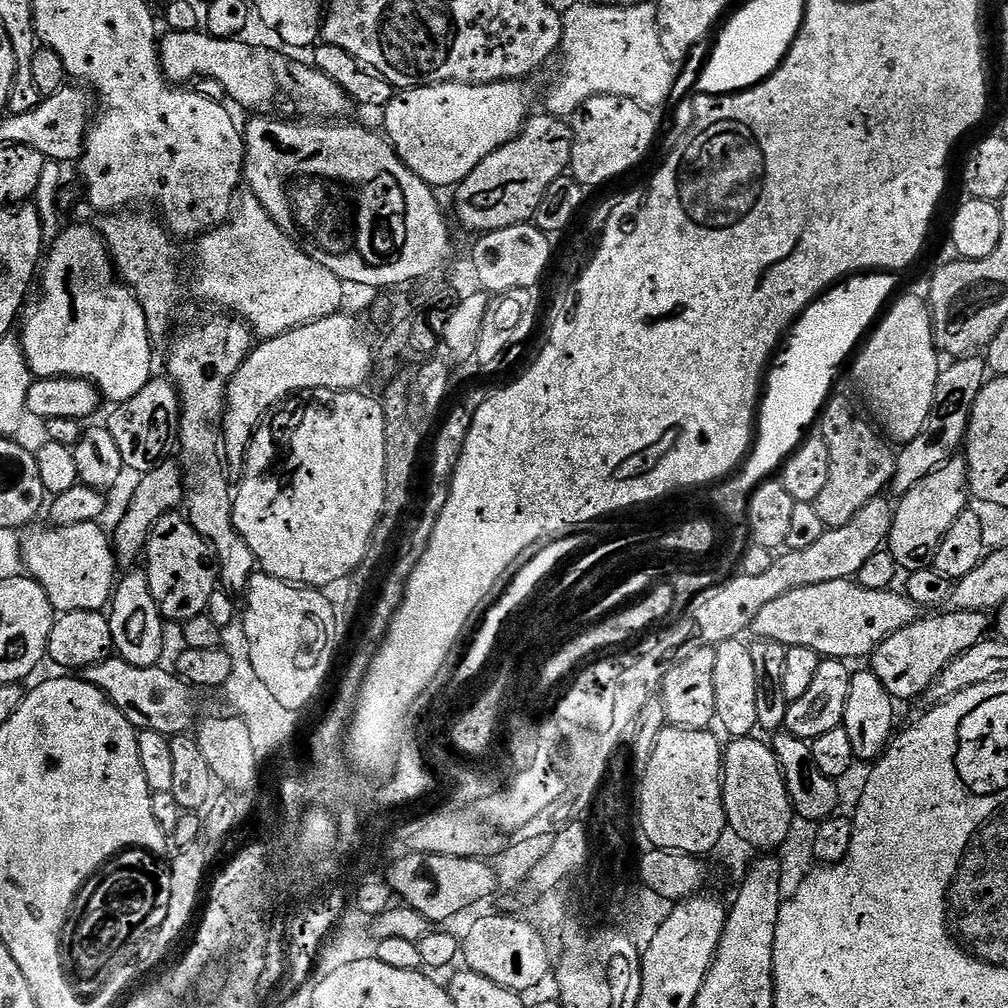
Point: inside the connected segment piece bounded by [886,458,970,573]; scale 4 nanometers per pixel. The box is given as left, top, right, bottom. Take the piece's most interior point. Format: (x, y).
(921, 518)

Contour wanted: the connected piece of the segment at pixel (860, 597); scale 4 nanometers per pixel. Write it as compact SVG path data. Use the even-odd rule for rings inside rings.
M855 579L835 580L834 582L818 582L818 586L802 586L782 594L782 598L774 598L774 602L766 602L762 610L758 610L758 618L754 618L751 631L759 639L770 642L782 642L789 649L794 646L806 646L814 650L821 658L831 658L845 662L853 662L859 656L871 657L890 634L910 626L918 618L918 609L906 594L900 596L896 590L866 590Z

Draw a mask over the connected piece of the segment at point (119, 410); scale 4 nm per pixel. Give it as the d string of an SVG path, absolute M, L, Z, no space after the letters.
M167 378L149 380L134 398L115 405L108 416L106 427L110 438L118 445L122 462L129 473L143 474L154 470L165 459L168 447L173 447L180 430L180 394L175 384Z

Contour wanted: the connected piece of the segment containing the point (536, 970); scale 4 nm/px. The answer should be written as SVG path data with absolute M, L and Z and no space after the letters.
M499 914L492 918L483 918L475 923L471 933L462 936L462 960L471 971L498 982L521 994L528 994L544 979L549 979L554 962L547 956L546 945L542 936L528 918L519 920L516 914Z

